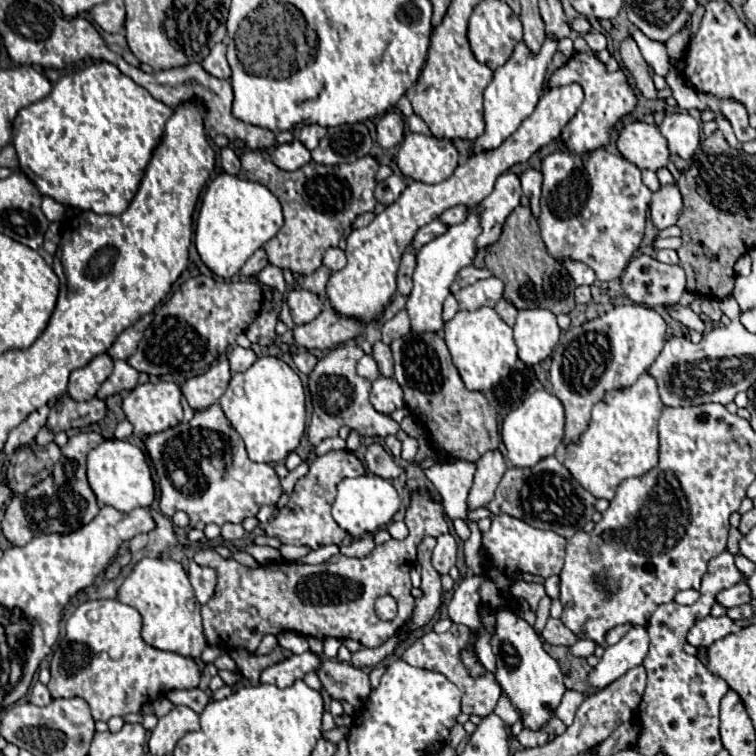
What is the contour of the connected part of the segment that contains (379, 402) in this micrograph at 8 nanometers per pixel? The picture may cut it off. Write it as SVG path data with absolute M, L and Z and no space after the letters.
M379 377L377 381L373 381L369 397L371 397L371 405L385 415L391 415L395 409L403 407L403 393L395 379Z

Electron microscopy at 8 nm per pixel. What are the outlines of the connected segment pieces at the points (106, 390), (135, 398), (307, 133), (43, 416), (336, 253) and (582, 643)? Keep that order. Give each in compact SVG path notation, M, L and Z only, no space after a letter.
M115 361L115 369L113 373L107 377L107 381L99 387L97 397L99 399L107 399L109 395L115 395L119 391L131 391L137 385L137 377L139 373L127 363L127 361Z
M167 381L137 385L123 399L123 411L137 437L165 431L183 419L181 389Z
M305 125L305 127L297 133L297 139L299 139L309 151L313 151L313 149L317 147L319 139L321 139L325 133L327 133L327 129L321 127L321 125Z
M43 405L39 407L37 411L33 411L31 415L27 415L11 433L9 433L9 439L5 443L5 453L13 453L15 449L31 443L35 439L35 435L39 433L39 429L45 425L47 421L47 415L49 415L49 407Z
M333 247L333 249L327 249L325 257L323 257L323 265L329 267L331 271L339 271L345 267L345 253L339 249L339 247Z
M579 639L575 645L571 645L569 647L569 651L573 653L573 655L579 655L579 657L589 657L593 651L595 651L595 643L593 641L589 641L589 639Z

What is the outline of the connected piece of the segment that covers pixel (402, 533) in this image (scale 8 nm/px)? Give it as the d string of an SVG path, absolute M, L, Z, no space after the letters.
M391 521L387 525L387 531L391 533L393 539L405 539L407 537L407 525L403 521Z

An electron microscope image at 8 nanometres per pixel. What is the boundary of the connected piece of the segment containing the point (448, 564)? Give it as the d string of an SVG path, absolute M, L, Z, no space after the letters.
M451 533L437 537L437 545L433 549L433 567L445 575L457 561L457 543Z

